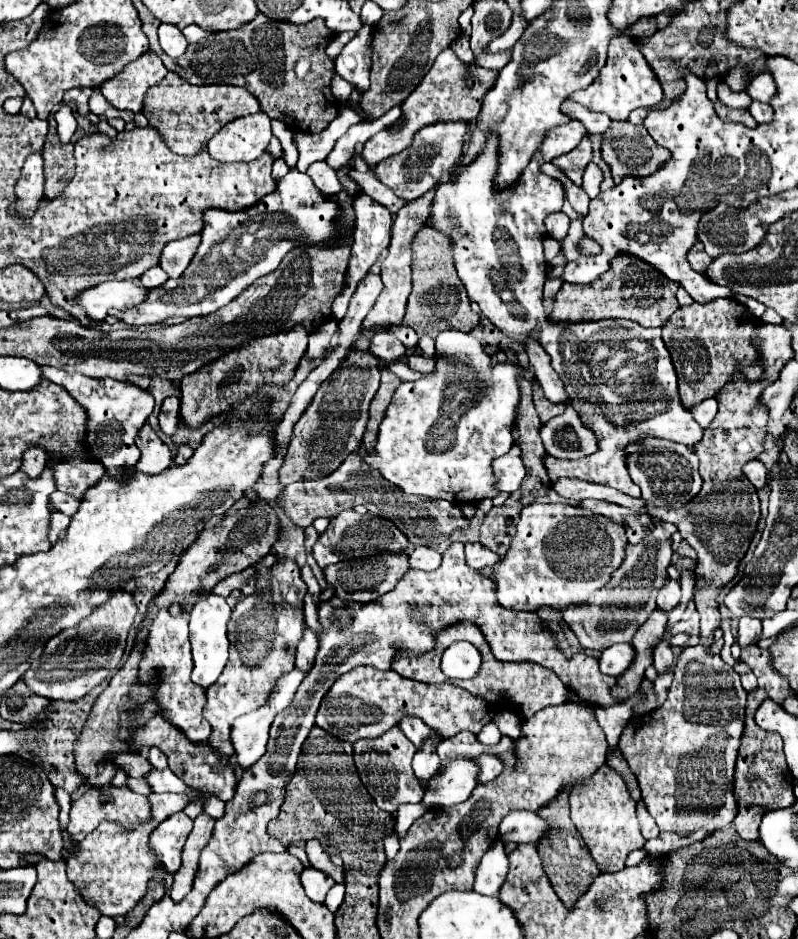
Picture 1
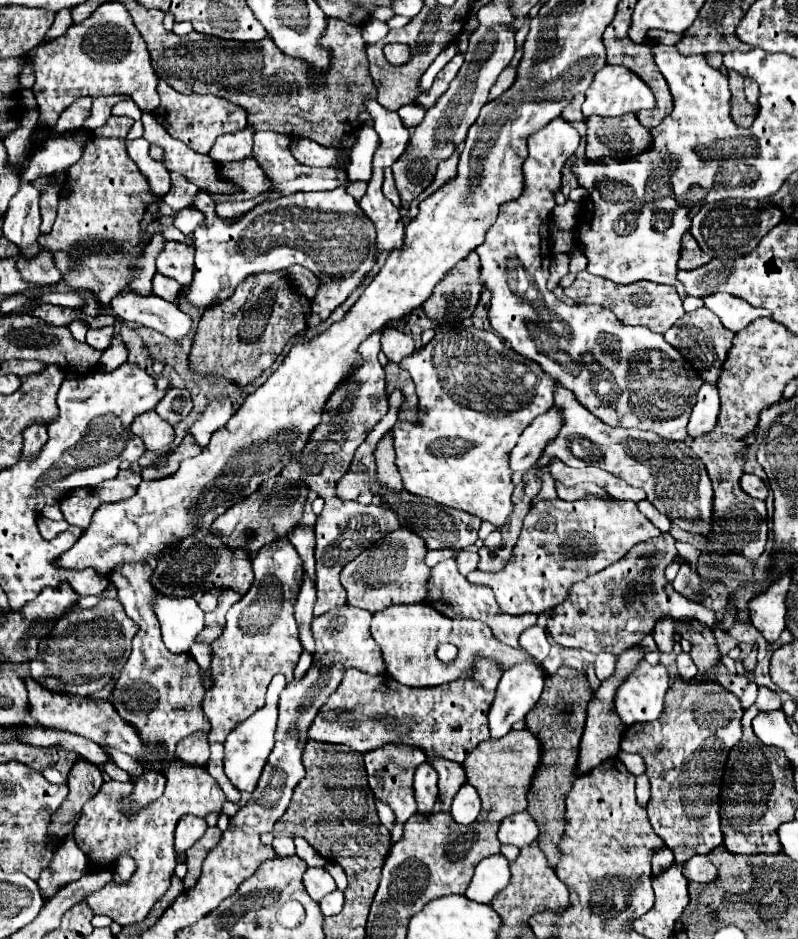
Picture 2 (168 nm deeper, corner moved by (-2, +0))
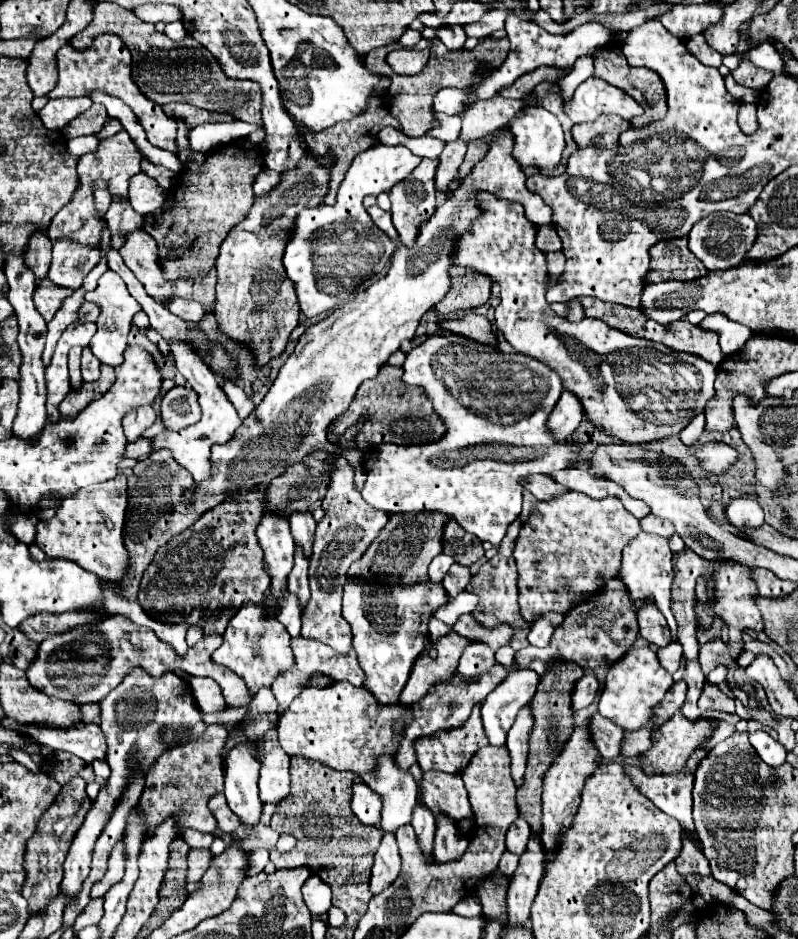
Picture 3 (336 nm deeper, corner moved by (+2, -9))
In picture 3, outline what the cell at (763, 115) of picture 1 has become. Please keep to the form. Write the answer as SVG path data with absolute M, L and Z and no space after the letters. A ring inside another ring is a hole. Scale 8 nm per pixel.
M727 74L727 76L725 76L725 84L727 84L727 90L729 90L737 100L757 104L757 100L759 100L759 92L757 92L757 90L751 90L751 88L745 88L745 86L737 84L737 82L733 80L733 76L731 76L731 74Z

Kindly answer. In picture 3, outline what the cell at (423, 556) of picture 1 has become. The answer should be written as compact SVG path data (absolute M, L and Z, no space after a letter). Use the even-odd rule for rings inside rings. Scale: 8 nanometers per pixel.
M439 554L439 556L435 556L433 562L429 564L429 578L431 578L433 582L441 582L443 576L447 574L447 570L451 568L453 562L455 562L455 560L453 560L451 556L447 556L447 554Z

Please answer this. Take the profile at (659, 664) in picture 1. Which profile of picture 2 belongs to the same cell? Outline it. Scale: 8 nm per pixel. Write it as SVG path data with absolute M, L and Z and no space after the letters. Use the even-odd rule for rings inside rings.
M671 619L659 621L653 629L653 637L655 637L659 653L671 653L673 645L675 645L675 641L673 641L673 621Z

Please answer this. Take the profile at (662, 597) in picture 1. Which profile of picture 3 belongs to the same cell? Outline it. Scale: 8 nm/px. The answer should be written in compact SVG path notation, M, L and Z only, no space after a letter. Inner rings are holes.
M705 684L705 690L699 698L699 708L701 710L721 710L721 712L735 714L735 700L731 696L723 694L717 686Z

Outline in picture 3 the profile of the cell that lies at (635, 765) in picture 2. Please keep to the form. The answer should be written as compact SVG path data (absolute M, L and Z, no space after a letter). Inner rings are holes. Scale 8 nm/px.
M695 750L695 754L691 754L691 758L687 760L687 770L681 770L679 774L659 774L659 776L647 776L643 774L639 768L635 766L625 766L625 770L631 774L633 784L657 806L661 808L665 814L673 816L679 820L685 838L691 838L691 842L695 842L699 846L699 836L695 834L695 824L693 824L693 816L691 816L691 790L693 790L693 780L695 780L695 770L697 764L705 758L707 750Z

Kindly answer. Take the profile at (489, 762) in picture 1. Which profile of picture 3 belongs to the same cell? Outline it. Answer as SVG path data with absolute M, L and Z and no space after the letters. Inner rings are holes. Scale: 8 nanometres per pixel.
M437 818L437 832L435 832L435 850L433 858L435 864L459 860L467 850L467 838L463 838L457 826L449 818Z

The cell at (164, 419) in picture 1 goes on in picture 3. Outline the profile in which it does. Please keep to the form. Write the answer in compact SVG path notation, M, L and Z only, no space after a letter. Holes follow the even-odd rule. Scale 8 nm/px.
M173 386L161 404L161 414L167 430L181 430L199 422L201 410L197 402L197 392L191 386Z

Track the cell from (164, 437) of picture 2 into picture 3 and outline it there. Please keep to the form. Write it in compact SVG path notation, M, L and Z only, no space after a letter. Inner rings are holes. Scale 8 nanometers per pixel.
M141 406L139 410L129 410L123 416L123 430L129 442L141 438L141 434L155 422L155 412L151 406Z

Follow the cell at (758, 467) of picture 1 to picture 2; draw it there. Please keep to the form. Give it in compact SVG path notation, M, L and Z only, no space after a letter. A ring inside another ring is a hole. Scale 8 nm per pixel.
M745 473L745 475L741 477L741 487L743 487L745 493L749 493L749 495L755 497L755 499L767 499L769 489L767 489L765 481L763 481L761 477L753 475L753 473Z

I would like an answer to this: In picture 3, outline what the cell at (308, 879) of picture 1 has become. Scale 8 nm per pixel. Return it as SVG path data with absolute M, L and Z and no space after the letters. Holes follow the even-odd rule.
M311 874L303 884L303 900L313 916L325 914L331 908L331 888L317 874Z

